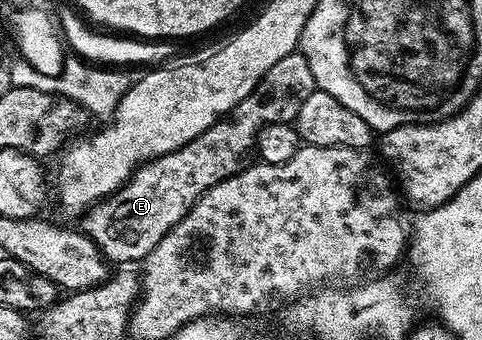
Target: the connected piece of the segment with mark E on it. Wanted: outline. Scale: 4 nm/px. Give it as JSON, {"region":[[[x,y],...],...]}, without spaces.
{"region":[[[296,50],[288,54],[288,58],[280,58],[280,62],[276,62],[276,66],[272,66],[272,70],[264,74],[262,81],[252,90],[252,94],[248,94],[244,102],[240,102],[230,111],[228,118],[219,120],[217,124],[204,130],[204,134],[180,146],[180,150],[172,150],[168,154],[157,156],[154,160],[146,161],[145,164],[139,164],[122,187],[86,209],[81,217],[81,220],[83,219],[81,227],[86,235],[92,238],[92,242],[96,242],[96,246],[102,249],[102,255],[107,261],[114,263],[115,260],[118,266],[130,266],[133,260],[145,261],[146,255],[157,246],[160,238],[164,238],[164,234],[168,234],[168,230],[172,230],[176,222],[186,217],[188,210],[192,210],[192,206],[200,199],[203,192],[247,167],[251,159],[249,156],[252,156],[258,143],[259,130],[265,124],[285,124],[293,121],[304,98],[308,98],[308,94],[312,94],[315,90],[316,81],[312,78],[309,59],[303,56],[301,51]]]}

